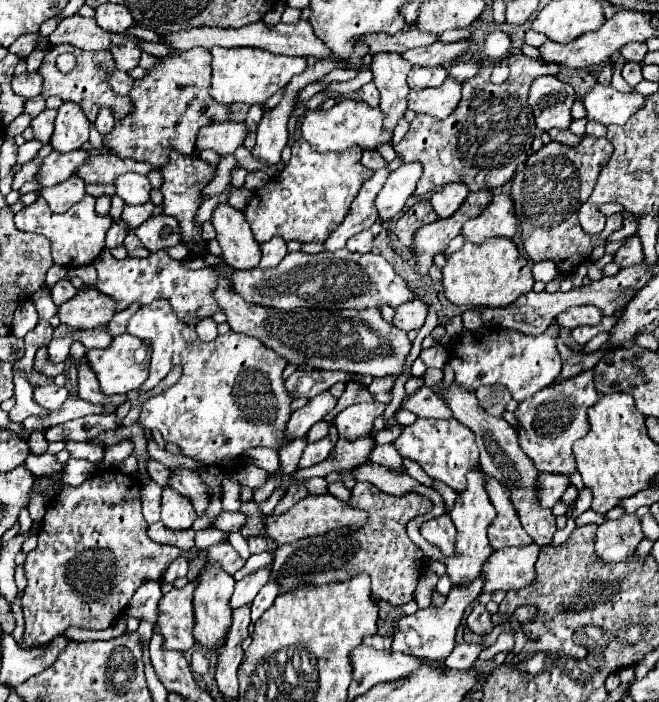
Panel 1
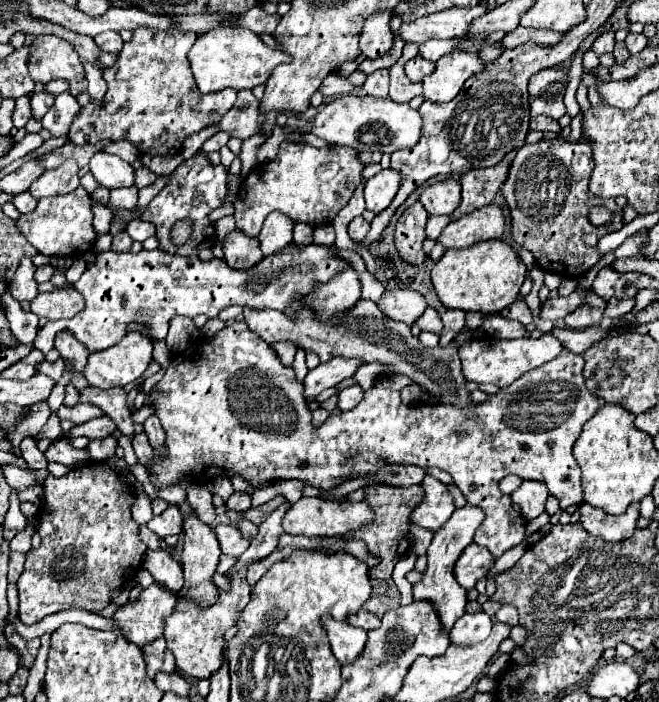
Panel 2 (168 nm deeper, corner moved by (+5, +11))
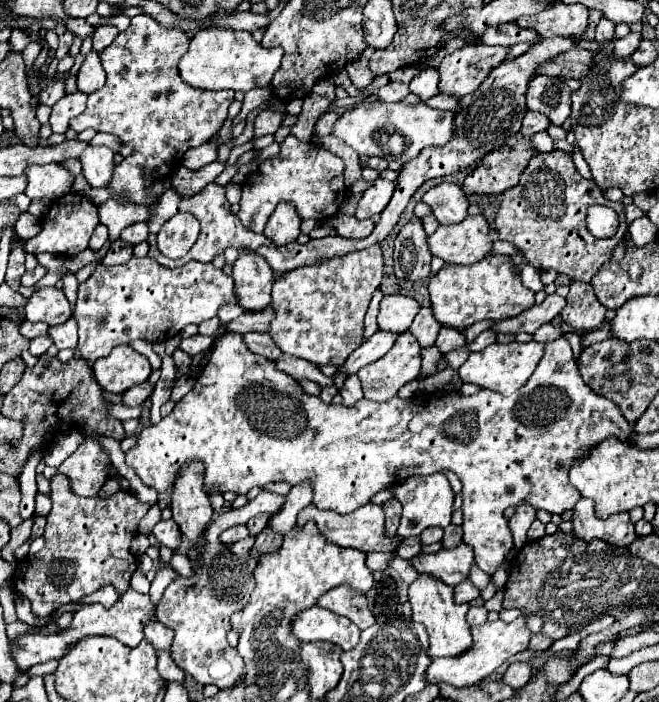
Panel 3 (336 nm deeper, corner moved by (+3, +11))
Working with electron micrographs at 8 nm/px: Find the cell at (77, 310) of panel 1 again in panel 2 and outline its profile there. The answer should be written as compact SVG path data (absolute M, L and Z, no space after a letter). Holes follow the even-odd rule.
M74 287L54 289L50 293L38 293L38 297L32 299L30 309L34 315L46 317L50 321L70 319L80 313L80 309L84 309L84 299L80 293L76 293Z

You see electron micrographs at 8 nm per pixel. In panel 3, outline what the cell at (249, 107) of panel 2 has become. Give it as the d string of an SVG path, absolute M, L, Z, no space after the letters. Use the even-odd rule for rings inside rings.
M270 109L260 111L254 119L254 137L264 137L268 133L276 133L282 117L284 115L280 115L278 111L270 111Z

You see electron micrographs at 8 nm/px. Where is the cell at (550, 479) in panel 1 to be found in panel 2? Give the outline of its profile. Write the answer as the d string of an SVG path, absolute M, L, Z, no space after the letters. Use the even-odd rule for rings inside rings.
M524 481L520 485L520 489L516 489L510 497L516 505L520 505L520 515L526 521L532 521L544 513L544 503L546 503L548 491L538 481Z

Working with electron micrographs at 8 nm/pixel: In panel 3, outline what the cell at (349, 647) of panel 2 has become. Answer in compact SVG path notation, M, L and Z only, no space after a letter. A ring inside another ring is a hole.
M318 605L302 611L292 627L294 637L300 641L330 641L342 647L342 651L354 649L360 641L360 629L348 617L336 615Z

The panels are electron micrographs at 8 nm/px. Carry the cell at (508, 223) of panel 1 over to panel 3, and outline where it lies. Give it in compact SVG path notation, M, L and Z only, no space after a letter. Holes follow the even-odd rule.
M484 215L466 217L456 225L440 225L432 237L428 237L428 247L432 255L444 259L446 263L472 265L492 251L490 225Z

